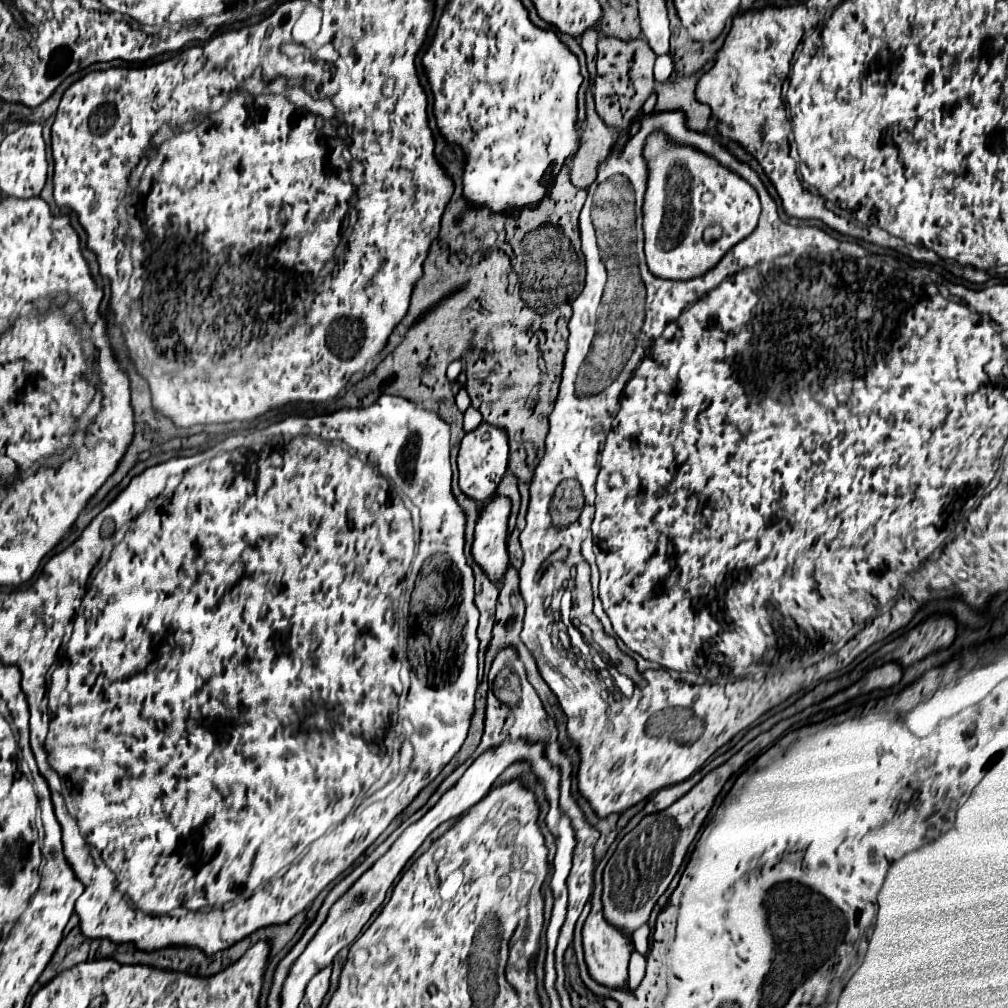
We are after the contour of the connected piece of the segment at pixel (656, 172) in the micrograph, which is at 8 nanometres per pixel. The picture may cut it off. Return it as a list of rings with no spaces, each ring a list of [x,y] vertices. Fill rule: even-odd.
[[[660,131],[644,149],[648,161],[648,189],[644,197],[644,253],[648,269],[660,279],[686,281],[704,275],[758,225],[760,199],[754,187],[722,169],[714,159],[690,147],[672,145]],[[722,225],[724,233],[710,245],[704,243],[704,229]]]

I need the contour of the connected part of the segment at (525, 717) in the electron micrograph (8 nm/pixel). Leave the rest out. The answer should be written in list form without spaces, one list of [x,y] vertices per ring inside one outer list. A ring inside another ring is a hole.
[[[502,647],[500,649],[500,653],[496,655],[496,659],[494,661],[510,661],[510,665],[512,665],[512,669],[518,673],[518,677],[520,677],[520,685],[522,685],[522,693],[520,693],[520,699],[518,699],[518,703],[516,705],[512,705],[510,709],[508,709],[508,705],[504,705],[504,703],[500,703],[494,695],[492,695],[492,691],[488,691],[488,703],[486,703],[486,721],[484,721],[484,735],[482,735],[482,741],[480,741],[480,745],[478,745],[478,749],[476,749],[476,753],[474,755],[480,755],[480,751],[484,753],[488,747],[492,747],[492,745],[498,745],[504,737],[502,737],[502,733],[506,731],[506,733],[510,733],[512,731],[512,737],[516,739],[518,735],[530,735],[530,739],[546,739],[546,741],[558,741],[558,729],[556,729],[556,721],[544,711],[544,707],[542,707],[542,703],[540,703],[540,699],[538,699],[538,695],[536,695],[536,691],[534,691],[534,687],[528,683],[528,679],[526,679],[526,669],[524,669],[524,663],[520,661],[520,657],[518,657],[518,653],[516,653],[516,649],[514,647]]]

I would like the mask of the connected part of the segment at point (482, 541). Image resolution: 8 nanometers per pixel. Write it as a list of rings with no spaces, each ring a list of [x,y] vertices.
[[[496,497],[486,503],[476,523],[472,555],[494,583],[500,583],[504,579],[508,565],[508,551],[506,551],[508,515],[510,515],[510,501],[506,497]]]

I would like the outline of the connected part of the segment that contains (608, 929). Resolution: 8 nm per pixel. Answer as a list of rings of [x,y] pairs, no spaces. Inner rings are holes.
[[[592,907],[586,923],[584,923],[584,957],[590,969],[590,975],[606,985],[606,987],[624,987],[624,983],[628,981],[628,961],[630,955],[634,953],[634,941],[632,935],[626,935],[624,931],[614,931],[614,927],[604,919],[602,907]]]

